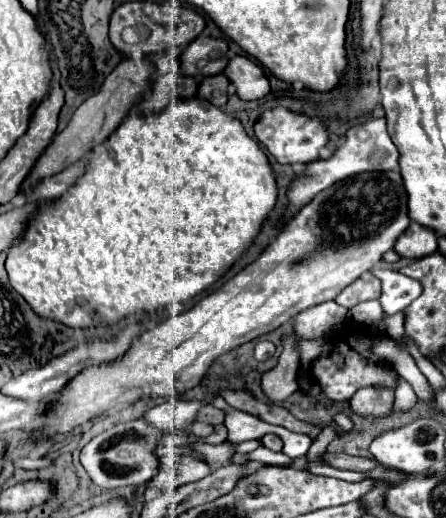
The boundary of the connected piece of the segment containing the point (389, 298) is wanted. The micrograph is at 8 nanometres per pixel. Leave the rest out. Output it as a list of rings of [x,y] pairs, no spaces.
[[[374,267],[370,271],[382,281],[380,303],[388,315],[402,311],[422,293],[422,287],[416,279],[406,277],[398,271],[390,271],[390,269],[382,269],[382,267]]]

